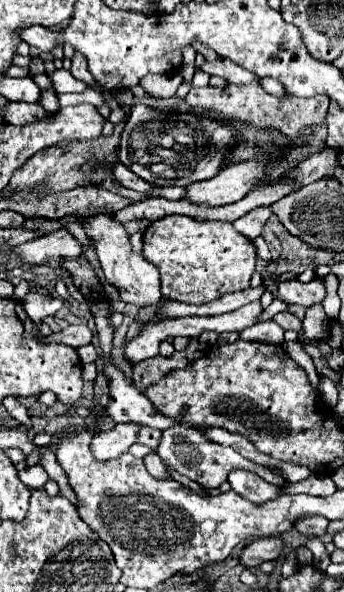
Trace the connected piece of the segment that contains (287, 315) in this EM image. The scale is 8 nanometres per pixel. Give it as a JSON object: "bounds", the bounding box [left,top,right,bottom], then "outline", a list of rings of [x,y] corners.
{"bounds":[272,311,302,331],"outline":[[[282,311],[282,313],[274,315],[274,317],[272,317],[272,321],[274,321],[274,323],[278,323],[284,331],[286,331],[286,329],[292,329],[292,331],[302,331],[300,319],[298,319],[296,315],[292,315],[290,311]]]}

